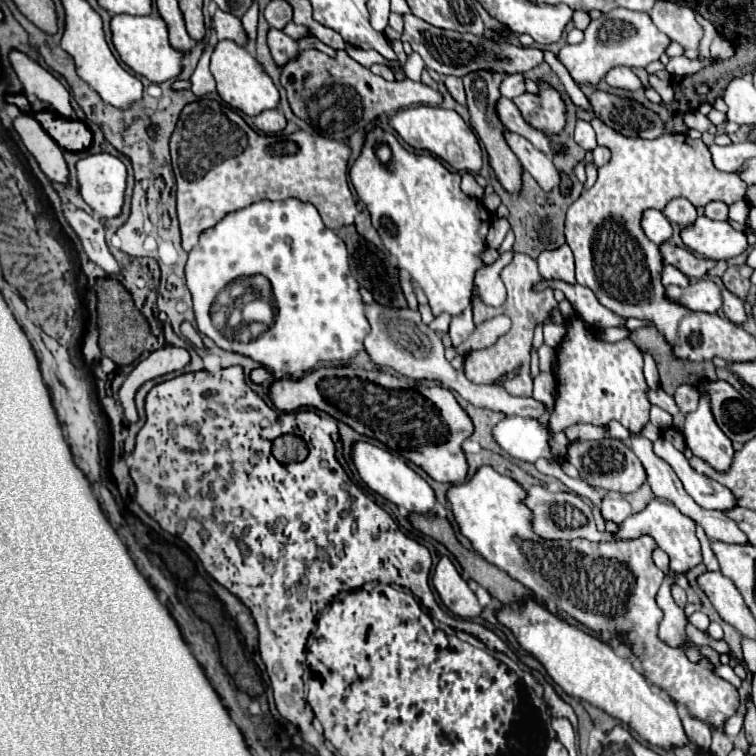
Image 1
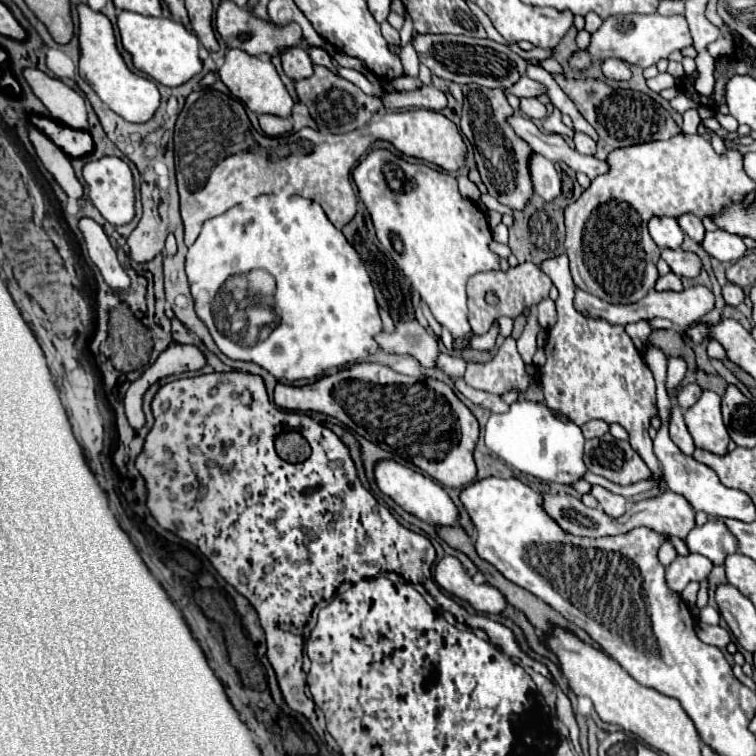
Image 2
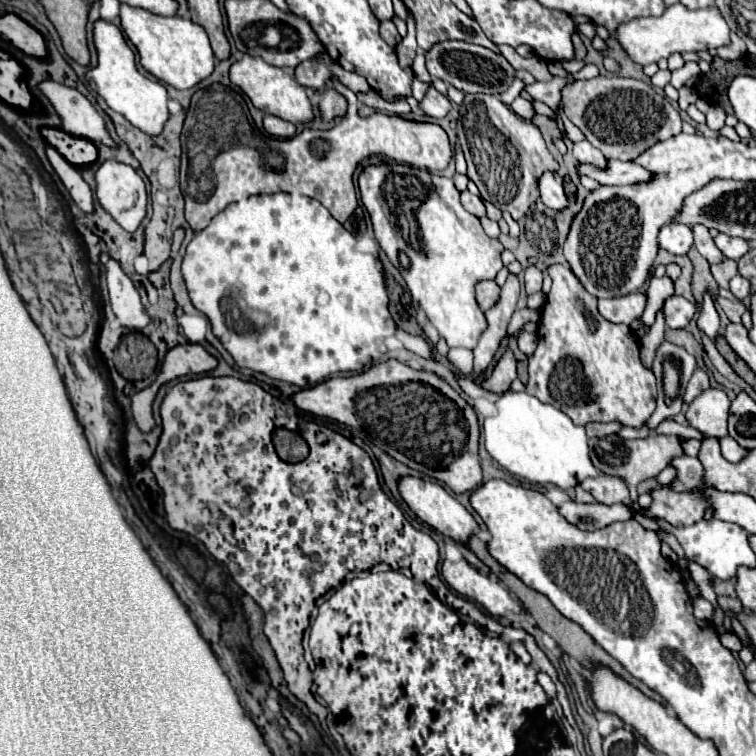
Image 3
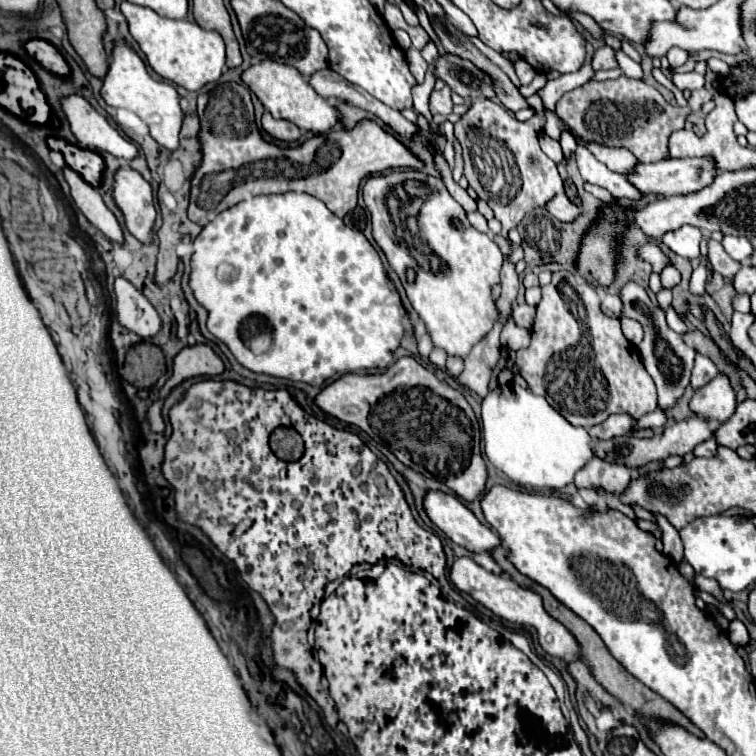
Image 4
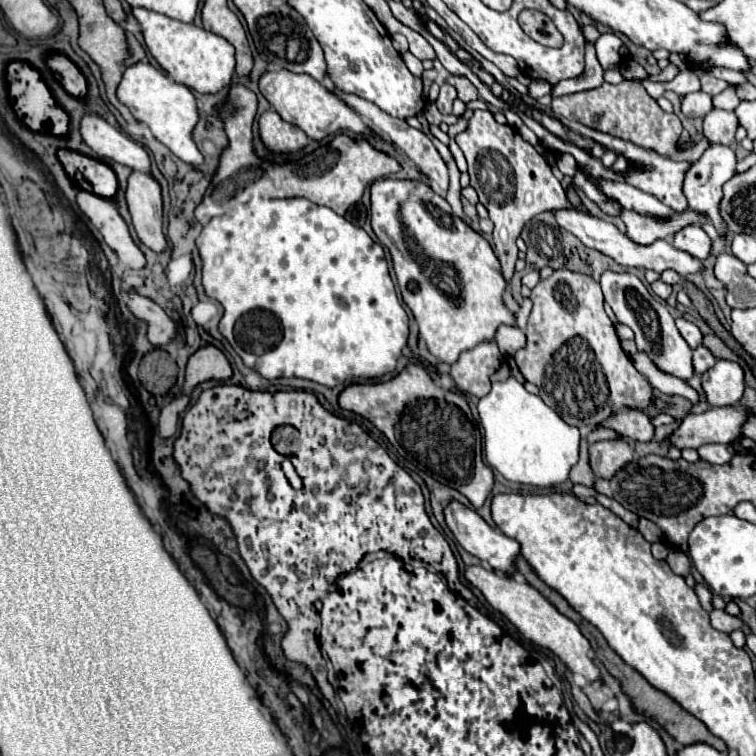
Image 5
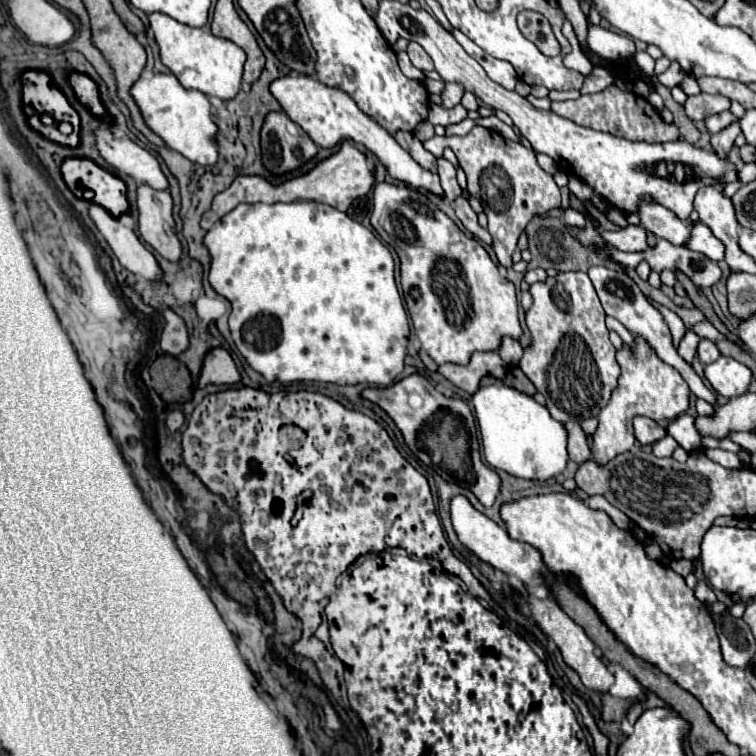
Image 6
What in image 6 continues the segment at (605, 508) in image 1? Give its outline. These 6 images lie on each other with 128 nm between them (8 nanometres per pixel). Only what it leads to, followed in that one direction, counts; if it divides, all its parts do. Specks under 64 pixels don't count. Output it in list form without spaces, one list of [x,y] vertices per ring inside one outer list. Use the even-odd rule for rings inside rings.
[[[634,336],[634,346],[624,344],[620,350],[616,350],[616,362],[622,370],[618,386],[612,390],[608,404],[600,408],[598,428],[592,436],[592,454],[598,464],[606,464],[608,460],[612,460],[612,456],[634,448],[634,416],[648,416],[652,420],[674,420],[682,416],[690,406],[690,388],[680,372],[662,362],[644,338]]]

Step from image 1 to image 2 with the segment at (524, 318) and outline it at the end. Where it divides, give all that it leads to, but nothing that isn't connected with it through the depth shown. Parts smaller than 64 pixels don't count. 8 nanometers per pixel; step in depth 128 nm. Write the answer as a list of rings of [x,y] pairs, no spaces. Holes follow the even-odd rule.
[[[532,262],[518,264],[516,268],[510,268],[508,272],[498,270],[498,272],[480,272],[480,274],[474,274],[474,276],[468,280],[470,326],[474,326],[474,330],[476,330],[476,324],[486,328],[488,322],[496,320],[500,314],[502,314],[502,316],[516,318],[516,316],[522,314],[526,308],[536,306],[542,298],[548,298],[552,286],[552,280]],[[488,292],[492,292],[492,294],[498,298],[498,304],[488,304],[488,302],[486,302],[486,294],[488,294]],[[506,338],[498,354],[486,364],[468,364],[464,380],[468,386],[492,394],[504,394],[512,388],[520,392],[528,388],[524,360],[516,350],[516,340]]]

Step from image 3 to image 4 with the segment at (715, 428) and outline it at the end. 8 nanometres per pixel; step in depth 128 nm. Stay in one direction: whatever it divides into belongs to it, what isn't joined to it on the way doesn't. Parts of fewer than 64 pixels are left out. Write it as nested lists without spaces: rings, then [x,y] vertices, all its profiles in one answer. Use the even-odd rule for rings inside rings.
[[[718,374],[698,388],[690,400],[690,408],[706,420],[716,420],[720,424],[726,422],[736,410],[736,392],[732,390],[728,376]]]

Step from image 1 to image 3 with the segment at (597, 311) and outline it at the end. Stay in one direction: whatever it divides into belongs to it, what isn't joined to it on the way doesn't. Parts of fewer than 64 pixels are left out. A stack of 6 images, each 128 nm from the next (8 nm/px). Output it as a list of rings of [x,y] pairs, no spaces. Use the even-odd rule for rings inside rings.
[[[634,292],[634,294],[626,294],[626,296],[616,296],[616,298],[608,298],[608,300],[600,300],[598,302],[598,310],[600,310],[600,314],[608,322],[630,324],[632,320],[642,316],[644,304],[646,304],[646,296]]]

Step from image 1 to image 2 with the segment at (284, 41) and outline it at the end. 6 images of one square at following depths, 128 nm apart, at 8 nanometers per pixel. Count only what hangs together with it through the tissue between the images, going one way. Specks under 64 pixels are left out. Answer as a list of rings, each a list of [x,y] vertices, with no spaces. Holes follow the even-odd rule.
[[[292,48],[292,52],[284,52],[282,68],[292,80],[304,80],[314,74],[314,64],[304,48]]]

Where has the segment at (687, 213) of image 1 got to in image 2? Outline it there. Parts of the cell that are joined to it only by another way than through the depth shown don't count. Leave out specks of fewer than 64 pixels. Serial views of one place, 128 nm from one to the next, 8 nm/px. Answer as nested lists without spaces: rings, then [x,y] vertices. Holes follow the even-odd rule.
[[[684,214],[684,216],[678,218],[678,224],[680,224],[680,228],[682,228],[694,242],[702,244],[706,230],[704,230],[704,224],[702,224],[702,220],[700,220],[698,216],[694,216],[694,214]]]

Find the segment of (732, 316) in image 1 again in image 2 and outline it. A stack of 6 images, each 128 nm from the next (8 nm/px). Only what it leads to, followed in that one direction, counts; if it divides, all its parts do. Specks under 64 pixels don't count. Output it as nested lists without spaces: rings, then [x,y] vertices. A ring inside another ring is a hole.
[[[726,284],[726,286],[722,288],[722,296],[724,296],[726,304],[730,304],[730,306],[738,306],[740,302],[744,302],[744,292],[742,292],[742,288],[736,286],[736,284]]]

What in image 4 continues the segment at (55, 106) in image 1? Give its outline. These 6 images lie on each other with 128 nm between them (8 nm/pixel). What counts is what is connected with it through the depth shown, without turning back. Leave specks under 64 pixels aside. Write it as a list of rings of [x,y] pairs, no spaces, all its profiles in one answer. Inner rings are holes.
[[[68,96],[62,100],[62,108],[68,116],[70,128],[80,148],[108,152],[124,160],[134,160],[138,156],[136,144],[124,138],[116,128],[112,128],[108,120],[102,114],[98,114],[86,98]]]

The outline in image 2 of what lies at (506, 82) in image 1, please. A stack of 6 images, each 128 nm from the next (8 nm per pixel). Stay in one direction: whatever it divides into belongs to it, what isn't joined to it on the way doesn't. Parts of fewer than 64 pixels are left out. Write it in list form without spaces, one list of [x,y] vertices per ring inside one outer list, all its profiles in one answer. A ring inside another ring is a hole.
[[[522,76],[522,78],[520,78],[510,90],[506,90],[506,92],[512,92],[512,94],[518,96],[518,98],[522,98],[522,96],[542,96],[542,94],[546,94],[546,86],[540,84],[540,82],[530,80],[528,76]]]

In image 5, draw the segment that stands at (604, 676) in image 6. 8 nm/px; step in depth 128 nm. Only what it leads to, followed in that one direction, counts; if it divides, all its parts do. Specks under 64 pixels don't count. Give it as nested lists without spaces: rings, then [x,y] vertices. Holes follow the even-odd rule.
[[[468,566],[464,576],[472,586],[476,586],[484,594],[492,608],[502,612],[528,640],[552,650],[572,674],[580,674],[586,682],[600,682],[600,670],[588,656],[592,650],[588,638],[582,636],[580,628],[570,618],[560,614],[536,588],[524,582],[516,582],[512,576],[500,578],[494,570],[488,570],[484,566]]]

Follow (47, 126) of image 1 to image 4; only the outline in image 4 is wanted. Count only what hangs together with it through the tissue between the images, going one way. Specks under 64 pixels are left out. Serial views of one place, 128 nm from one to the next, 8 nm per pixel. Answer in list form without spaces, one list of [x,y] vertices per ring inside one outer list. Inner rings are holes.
[[[48,138],[48,146],[52,150],[62,152],[66,166],[72,168],[74,172],[78,172],[90,186],[98,188],[102,184],[102,172],[104,172],[104,160],[100,154],[92,152],[92,150],[84,150],[80,146],[68,144],[66,140],[60,138]]]

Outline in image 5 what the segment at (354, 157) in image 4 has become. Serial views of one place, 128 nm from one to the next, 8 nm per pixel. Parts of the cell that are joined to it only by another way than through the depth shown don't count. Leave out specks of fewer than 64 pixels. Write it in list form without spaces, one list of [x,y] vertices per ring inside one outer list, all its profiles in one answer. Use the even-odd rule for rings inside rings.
[[[232,86],[228,92],[228,104],[236,108],[232,116],[228,116],[226,134],[230,138],[224,156],[220,158],[218,172],[202,200],[196,208],[196,220],[200,224],[208,224],[214,216],[224,214],[230,206],[238,202],[248,202],[252,194],[258,192],[262,198],[308,198],[314,204],[328,206],[336,214],[344,214],[352,204],[356,204],[366,186],[376,178],[384,178],[386,174],[398,172],[400,166],[394,158],[384,152],[374,150],[368,140],[352,140],[346,134],[340,134],[340,154],[330,144],[314,150],[314,154],[302,158],[300,162],[282,164],[282,168],[260,160],[252,148],[252,122],[256,116],[256,94],[244,86]]]

